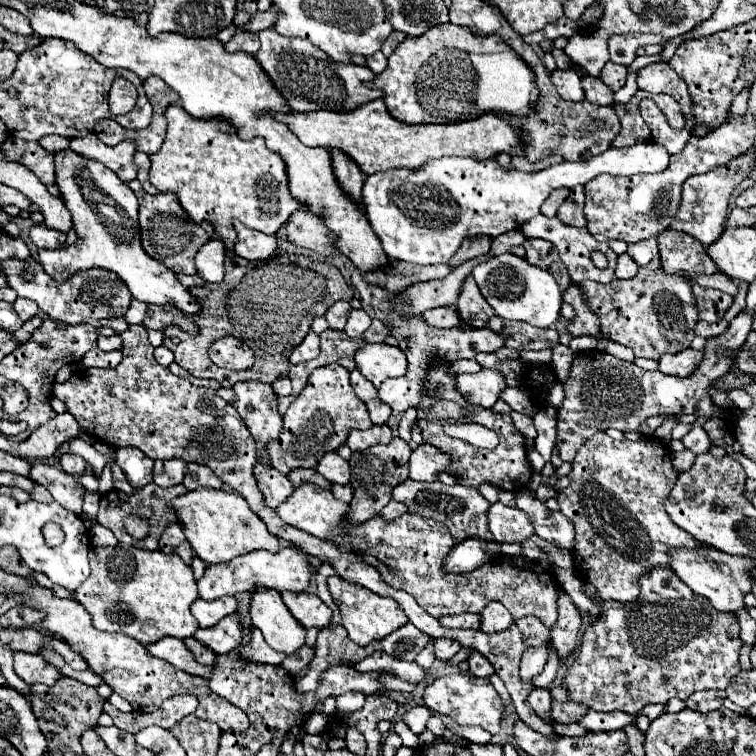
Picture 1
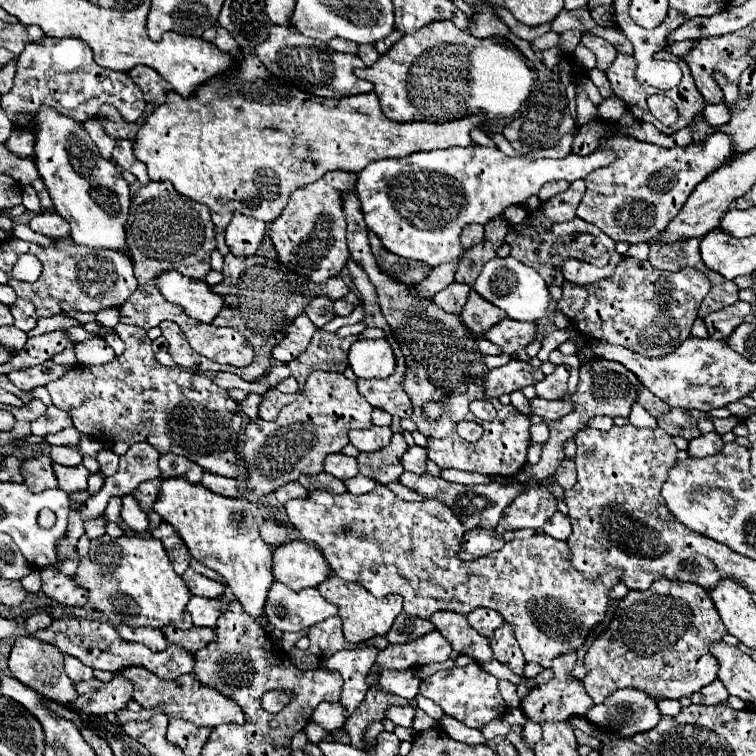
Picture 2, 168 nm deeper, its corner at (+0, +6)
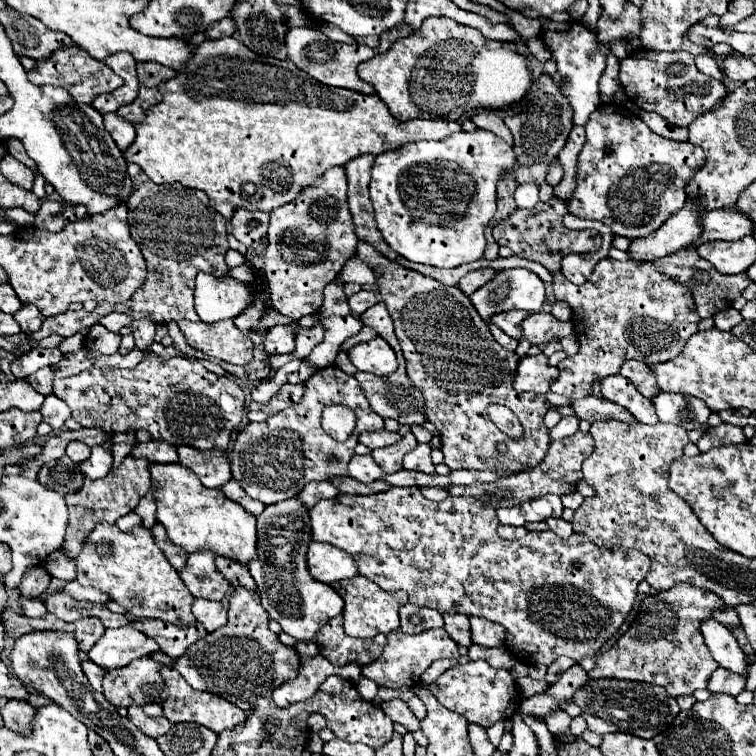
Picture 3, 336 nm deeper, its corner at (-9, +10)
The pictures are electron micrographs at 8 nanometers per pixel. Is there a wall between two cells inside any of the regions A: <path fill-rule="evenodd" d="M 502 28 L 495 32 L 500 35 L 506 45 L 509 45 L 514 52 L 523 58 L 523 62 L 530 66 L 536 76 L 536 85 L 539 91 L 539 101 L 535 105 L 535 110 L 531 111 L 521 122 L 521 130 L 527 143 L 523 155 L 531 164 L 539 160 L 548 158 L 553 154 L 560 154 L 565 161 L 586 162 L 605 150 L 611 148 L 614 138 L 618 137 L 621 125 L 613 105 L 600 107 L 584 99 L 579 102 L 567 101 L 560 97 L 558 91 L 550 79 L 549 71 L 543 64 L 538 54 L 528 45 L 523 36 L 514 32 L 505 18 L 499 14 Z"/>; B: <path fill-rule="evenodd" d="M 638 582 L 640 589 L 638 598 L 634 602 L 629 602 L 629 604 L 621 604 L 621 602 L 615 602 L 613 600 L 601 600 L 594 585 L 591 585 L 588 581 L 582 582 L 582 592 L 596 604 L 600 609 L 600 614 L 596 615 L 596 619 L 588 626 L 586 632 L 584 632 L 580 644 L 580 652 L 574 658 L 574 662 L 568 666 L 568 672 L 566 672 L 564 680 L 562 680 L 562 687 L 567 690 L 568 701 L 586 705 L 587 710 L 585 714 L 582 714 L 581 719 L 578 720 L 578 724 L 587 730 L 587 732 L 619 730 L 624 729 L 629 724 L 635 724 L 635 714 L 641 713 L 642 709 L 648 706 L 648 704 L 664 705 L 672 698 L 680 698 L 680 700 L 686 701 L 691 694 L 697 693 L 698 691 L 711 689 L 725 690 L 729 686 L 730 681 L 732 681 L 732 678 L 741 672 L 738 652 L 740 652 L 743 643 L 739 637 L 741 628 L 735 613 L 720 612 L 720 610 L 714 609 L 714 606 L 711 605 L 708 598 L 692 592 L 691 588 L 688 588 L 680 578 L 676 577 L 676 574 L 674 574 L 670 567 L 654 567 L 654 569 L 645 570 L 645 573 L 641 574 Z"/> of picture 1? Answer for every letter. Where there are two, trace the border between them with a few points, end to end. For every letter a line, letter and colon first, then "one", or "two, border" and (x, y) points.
A: one
B: two, border (587, 707), (598, 711), (620, 710), (634, 714)

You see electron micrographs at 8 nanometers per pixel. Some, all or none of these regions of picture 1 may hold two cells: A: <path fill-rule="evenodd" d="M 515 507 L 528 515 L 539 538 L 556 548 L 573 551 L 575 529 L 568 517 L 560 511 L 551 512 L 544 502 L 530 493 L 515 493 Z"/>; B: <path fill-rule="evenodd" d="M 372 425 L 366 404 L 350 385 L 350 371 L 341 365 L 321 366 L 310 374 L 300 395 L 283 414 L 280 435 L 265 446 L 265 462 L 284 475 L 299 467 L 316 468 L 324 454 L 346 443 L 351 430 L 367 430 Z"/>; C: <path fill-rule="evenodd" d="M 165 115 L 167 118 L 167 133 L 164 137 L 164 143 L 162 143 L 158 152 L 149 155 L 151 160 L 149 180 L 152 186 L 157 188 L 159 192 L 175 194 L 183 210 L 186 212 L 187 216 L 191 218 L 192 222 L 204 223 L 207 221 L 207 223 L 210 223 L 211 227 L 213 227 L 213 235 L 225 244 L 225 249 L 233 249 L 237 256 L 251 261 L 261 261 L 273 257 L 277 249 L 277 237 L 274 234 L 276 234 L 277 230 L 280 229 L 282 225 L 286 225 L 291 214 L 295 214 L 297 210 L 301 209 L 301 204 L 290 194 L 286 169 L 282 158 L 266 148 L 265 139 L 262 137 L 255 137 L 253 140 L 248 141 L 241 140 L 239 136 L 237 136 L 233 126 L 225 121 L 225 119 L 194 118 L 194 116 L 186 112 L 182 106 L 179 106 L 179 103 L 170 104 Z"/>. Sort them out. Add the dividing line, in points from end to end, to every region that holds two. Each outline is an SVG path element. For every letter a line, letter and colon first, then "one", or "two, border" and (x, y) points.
A: one
B: one
C: two, border (273, 235), (252, 229), (235, 220), (232, 223), (236, 233), (233, 248)

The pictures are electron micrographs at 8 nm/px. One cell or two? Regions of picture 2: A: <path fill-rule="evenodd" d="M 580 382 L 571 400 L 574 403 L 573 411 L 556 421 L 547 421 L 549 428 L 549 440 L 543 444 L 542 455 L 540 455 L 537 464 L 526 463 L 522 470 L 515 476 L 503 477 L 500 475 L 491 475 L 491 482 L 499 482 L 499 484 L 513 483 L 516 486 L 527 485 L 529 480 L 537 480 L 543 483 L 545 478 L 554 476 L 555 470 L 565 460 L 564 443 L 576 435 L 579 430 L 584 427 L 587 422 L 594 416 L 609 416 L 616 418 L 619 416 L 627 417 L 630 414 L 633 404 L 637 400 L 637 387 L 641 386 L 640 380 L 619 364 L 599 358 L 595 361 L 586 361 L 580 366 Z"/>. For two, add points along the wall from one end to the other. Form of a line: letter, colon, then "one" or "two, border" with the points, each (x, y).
A: one

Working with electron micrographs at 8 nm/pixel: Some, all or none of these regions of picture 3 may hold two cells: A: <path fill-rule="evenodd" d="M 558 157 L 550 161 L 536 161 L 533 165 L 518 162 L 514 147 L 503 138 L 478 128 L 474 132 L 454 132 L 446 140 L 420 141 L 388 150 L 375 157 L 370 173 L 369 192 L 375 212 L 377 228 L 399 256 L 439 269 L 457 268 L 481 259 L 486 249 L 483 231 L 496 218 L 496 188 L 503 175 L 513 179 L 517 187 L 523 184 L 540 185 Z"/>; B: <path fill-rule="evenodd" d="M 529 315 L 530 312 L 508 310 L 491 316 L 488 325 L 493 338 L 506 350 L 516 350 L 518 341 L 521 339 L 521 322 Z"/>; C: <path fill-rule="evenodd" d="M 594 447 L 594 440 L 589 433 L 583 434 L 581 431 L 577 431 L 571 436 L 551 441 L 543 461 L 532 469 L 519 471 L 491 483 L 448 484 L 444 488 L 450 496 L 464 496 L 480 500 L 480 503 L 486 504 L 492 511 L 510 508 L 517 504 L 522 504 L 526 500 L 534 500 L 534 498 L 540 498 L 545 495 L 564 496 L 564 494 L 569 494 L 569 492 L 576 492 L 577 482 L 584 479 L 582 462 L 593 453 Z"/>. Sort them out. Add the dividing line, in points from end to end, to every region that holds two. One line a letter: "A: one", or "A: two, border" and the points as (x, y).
A: one
B: two, border (488, 323), (492, 323), (503, 332), (518, 340)
C: one

